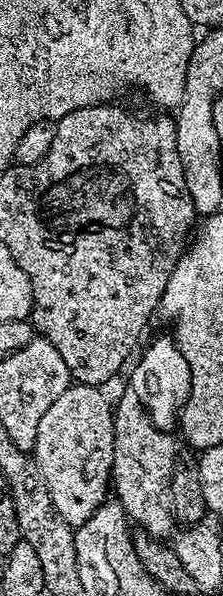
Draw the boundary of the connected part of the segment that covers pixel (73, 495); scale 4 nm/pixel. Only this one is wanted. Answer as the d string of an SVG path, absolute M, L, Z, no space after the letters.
M70 383L43 418L39 418L39 430L35 434L35 442L31 449L33 460L37 463L39 473L47 486L47 494L51 494L51 502L55 510L66 522L74 526L87 522L101 504L106 503L111 492L113 475L113 410L114 405L104 396L100 387L92 384Z

